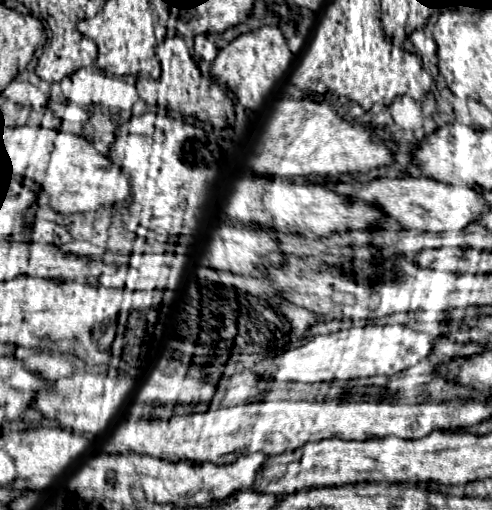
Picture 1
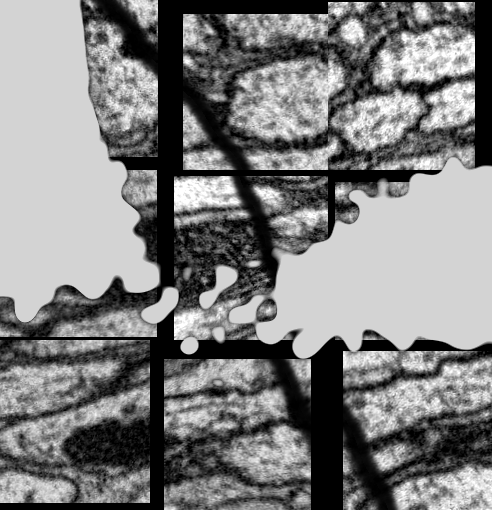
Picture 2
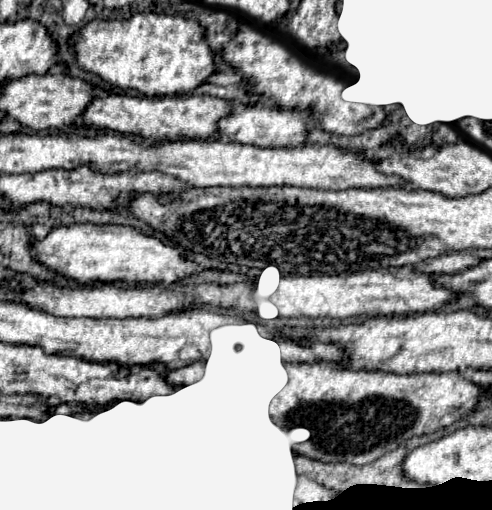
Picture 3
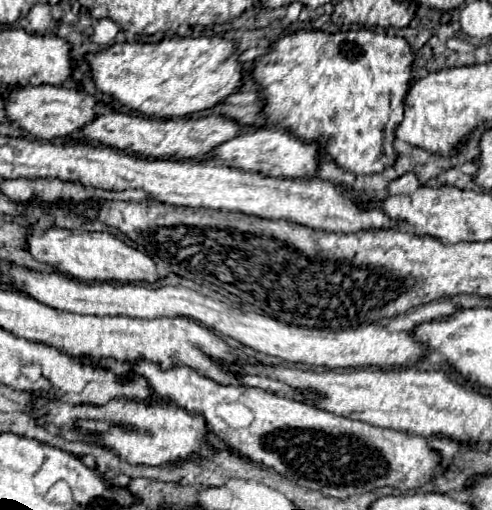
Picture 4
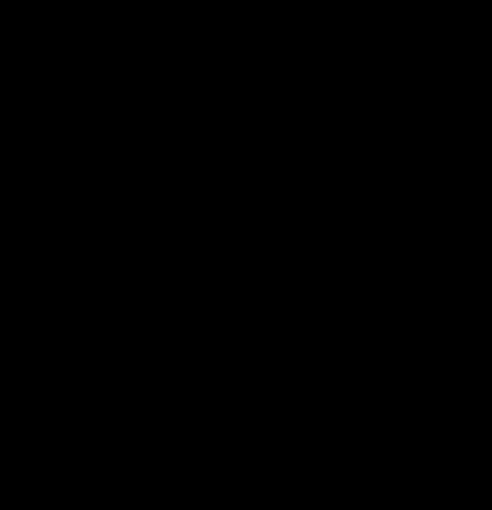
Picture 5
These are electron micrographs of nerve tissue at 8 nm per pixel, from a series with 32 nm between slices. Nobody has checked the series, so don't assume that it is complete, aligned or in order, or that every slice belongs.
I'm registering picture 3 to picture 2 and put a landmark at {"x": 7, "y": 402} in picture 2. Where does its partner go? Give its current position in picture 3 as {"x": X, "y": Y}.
{"x": 476, "y": 351}

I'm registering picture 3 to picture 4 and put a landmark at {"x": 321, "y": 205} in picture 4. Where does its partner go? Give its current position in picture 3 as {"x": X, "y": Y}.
{"x": 307, "y": 168}

